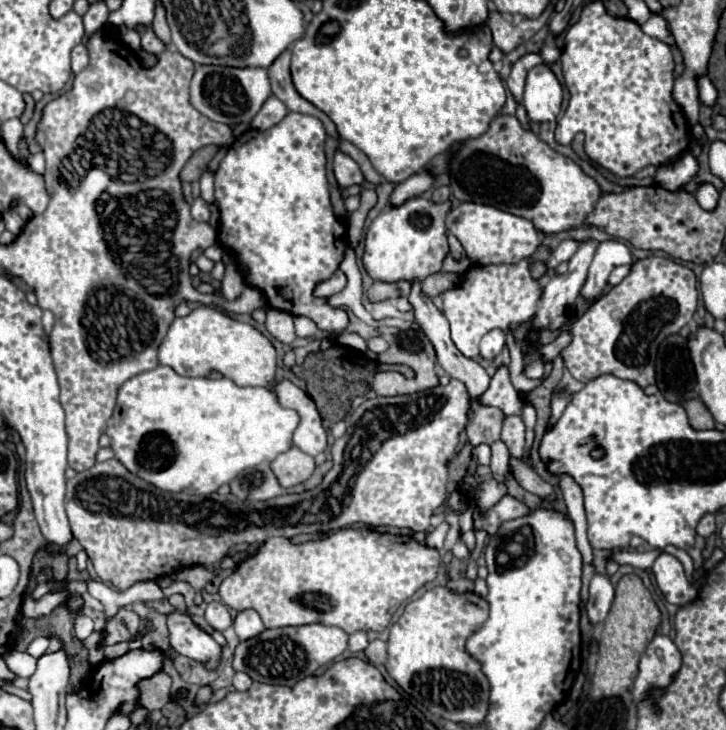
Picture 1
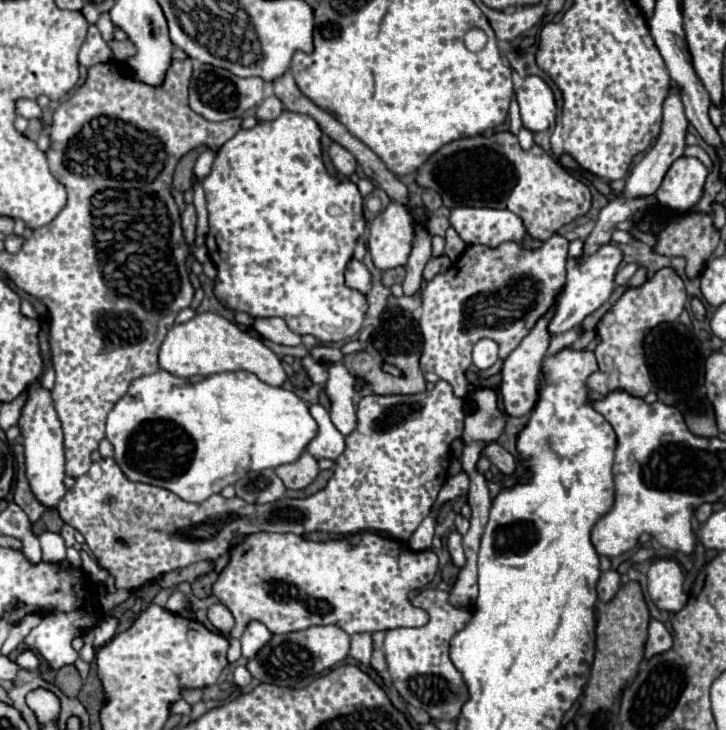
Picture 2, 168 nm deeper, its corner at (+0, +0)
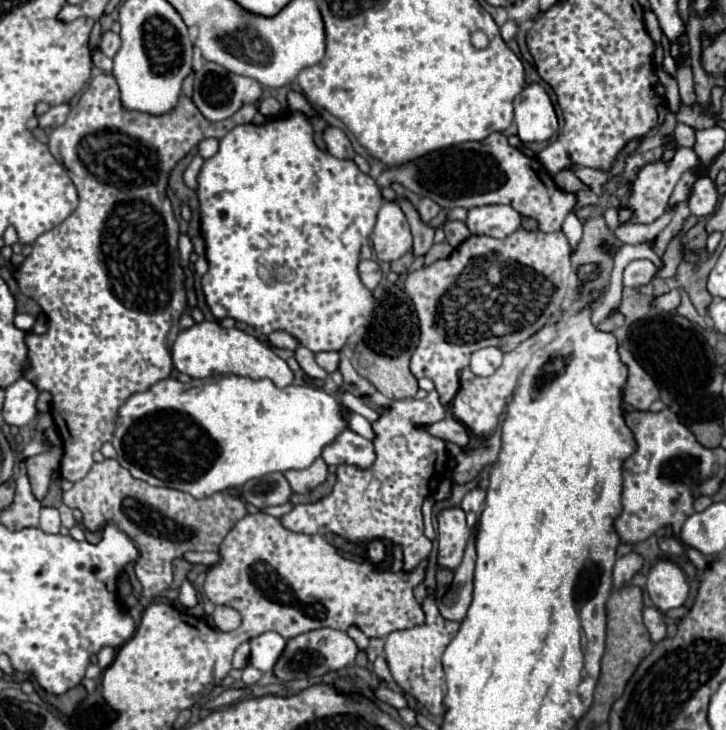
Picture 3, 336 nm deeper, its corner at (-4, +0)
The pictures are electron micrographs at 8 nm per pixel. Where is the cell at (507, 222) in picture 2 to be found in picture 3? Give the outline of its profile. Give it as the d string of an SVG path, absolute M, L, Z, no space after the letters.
M479 206L469 210L465 220L471 234L483 234L491 238L507 238L521 226L521 216L511 206Z

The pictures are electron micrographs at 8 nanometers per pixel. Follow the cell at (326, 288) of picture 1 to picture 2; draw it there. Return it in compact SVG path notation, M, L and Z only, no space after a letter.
M353 258L347 264L347 268L345 268L345 286L353 288L353 290L359 290L363 294L369 292L369 288L371 288L371 274L363 266L363 262L359 262L359 260Z

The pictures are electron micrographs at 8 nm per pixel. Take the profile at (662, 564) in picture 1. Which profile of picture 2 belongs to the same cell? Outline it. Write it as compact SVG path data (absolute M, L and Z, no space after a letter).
M659 558L652 562L647 572L649 596L657 608L667 612L679 612L687 604L687 594L683 590L681 565L669 558Z

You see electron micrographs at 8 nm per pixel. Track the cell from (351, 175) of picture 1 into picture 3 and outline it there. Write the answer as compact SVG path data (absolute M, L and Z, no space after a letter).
M327 126L325 132L323 132L323 138L327 142L327 150L335 156L335 158L341 158L341 160L351 160L355 156L353 152L353 146L347 138L347 134L341 130L341 128L335 128L335 126Z

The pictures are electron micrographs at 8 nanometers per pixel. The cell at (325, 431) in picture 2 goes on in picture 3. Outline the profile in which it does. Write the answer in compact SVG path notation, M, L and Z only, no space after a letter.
M345 430L333 444L323 450L323 460L329 466L351 464L357 468L369 468L375 462L373 442L351 430Z

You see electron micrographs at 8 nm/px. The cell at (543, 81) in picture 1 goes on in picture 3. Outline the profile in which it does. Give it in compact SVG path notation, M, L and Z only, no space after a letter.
M525 86L513 100L513 108L517 134L523 144L547 142L557 132L557 116L543 86Z

